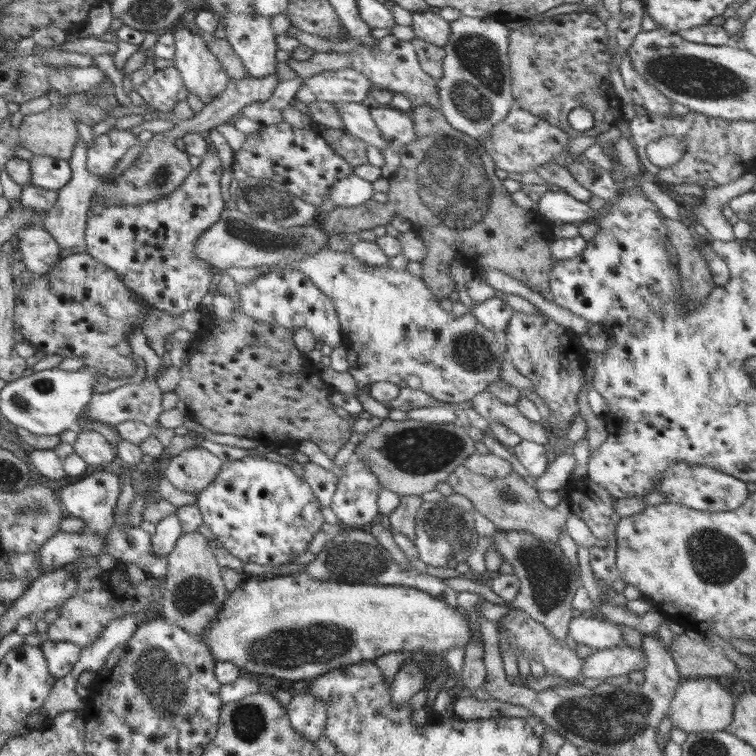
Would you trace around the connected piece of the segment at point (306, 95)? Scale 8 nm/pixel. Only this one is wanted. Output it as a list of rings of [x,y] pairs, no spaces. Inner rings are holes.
[[[338,69],[306,78],[294,98],[306,105],[314,101],[371,103],[373,91],[366,76],[352,70]]]

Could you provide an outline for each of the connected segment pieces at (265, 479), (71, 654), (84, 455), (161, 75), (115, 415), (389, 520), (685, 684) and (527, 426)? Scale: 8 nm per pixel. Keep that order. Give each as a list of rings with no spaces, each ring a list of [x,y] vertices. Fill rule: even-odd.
[[[244,456],[241,460],[224,463],[219,474],[214,478],[214,481],[210,481],[210,484],[207,484],[206,488],[203,488],[197,494],[197,498],[195,505],[198,507],[198,510],[200,510],[200,514],[202,514],[202,520],[204,520],[203,525],[208,526],[208,528],[212,530],[212,533],[214,533],[214,536],[218,539],[219,543],[226,547],[226,550],[232,556],[235,556],[245,563],[256,562],[256,564],[269,564],[270,566],[282,568],[284,564],[299,562],[298,558],[302,556],[302,553],[308,551],[306,550],[306,547],[309,546],[310,540],[312,540],[314,534],[320,530],[324,522],[324,516],[322,516],[319,501],[316,496],[314,496],[314,492],[312,492],[312,488],[310,488],[308,482],[296,476],[288,466],[284,466],[284,464],[281,464],[280,462],[271,462],[262,457]]]
[[[46,638],[39,647],[46,656],[51,676],[56,680],[64,678],[72,671],[72,667],[80,659],[82,649],[70,642],[54,642]]]
[[[98,432],[78,433],[78,439],[73,444],[74,453],[80,456],[91,470],[103,469],[116,458],[114,448]]]
[[[175,67],[156,70],[140,87],[144,101],[162,112],[173,110],[177,102],[186,100],[188,89]]]
[[[139,329],[130,334],[128,343],[132,347],[132,352],[145,360],[146,375],[140,384],[128,382],[124,388],[116,388],[111,392],[96,393],[91,397],[91,402],[84,408],[81,416],[87,416],[95,422],[101,422],[103,425],[114,426],[120,425],[125,421],[141,421],[145,426],[154,430],[159,427],[159,417],[164,411],[162,407],[163,391],[156,383],[156,377],[159,374],[158,368],[161,366],[161,357],[152,350],[148,344],[146,336]]]
[[[400,496],[400,503],[392,513],[390,513],[384,521],[393,532],[402,533],[411,541],[415,540],[416,534],[416,513],[418,507],[422,505],[423,500],[420,496]]]
[[[684,678],[675,690],[668,715],[674,728],[682,728],[688,735],[694,732],[725,731],[734,718],[734,695],[716,678]]]
[[[482,390],[471,400],[473,410],[477,411],[490,425],[502,424],[502,427],[506,426],[521,440],[528,440],[542,446],[548,445],[546,430],[525,418],[516,406],[504,404],[495,394],[486,390]]]

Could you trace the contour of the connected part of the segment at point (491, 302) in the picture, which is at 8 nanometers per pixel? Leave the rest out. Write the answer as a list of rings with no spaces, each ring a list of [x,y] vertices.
[[[498,297],[484,300],[482,304],[473,302],[472,314],[477,318],[482,326],[486,326],[488,330],[492,330],[494,334],[503,335],[508,322],[514,314],[514,309],[510,305],[506,305],[502,299]]]

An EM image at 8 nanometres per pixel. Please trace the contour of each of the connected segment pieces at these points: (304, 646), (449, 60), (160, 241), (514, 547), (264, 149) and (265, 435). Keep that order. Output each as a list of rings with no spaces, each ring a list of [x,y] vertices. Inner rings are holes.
[[[298,572],[291,575],[247,577],[234,591],[226,596],[222,610],[218,612],[218,618],[210,624],[210,630],[206,630],[206,633],[201,635],[201,640],[206,643],[206,646],[210,649],[210,653],[214,655],[215,660],[228,661],[240,668],[245,668],[246,673],[251,674],[252,677],[256,675],[267,675],[280,680],[302,680],[310,682],[314,678],[327,674],[336,668],[342,668],[342,666],[348,666],[348,664],[360,664],[364,661],[374,661],[376,658],[384,656],[384,654],[388,654],[389,652],[446,654],[448,648],[466,648],[468,643],[470,643],[470,637],[472,637],[472,632],[470,632],[466,616],[458,608],[452,608],[446,602],[442,602],[440,598],[436,600],[430,594],[426,594],[426,592],[422,592],[416,588],[375,584],[346,584],[346,582],[340,582],[340,584],[338,582],[320,582],[320,580],[314,580],[314,578]]]
[[[464,15],[449,24],[450,37],[443,47],[444,75],[437,81],[440,112],[455,129],[482,142],[489,138],[492,126],[516,106],[508,59],[511,30],[506,23],[494,19]]]
[[[208,146],[201,165],[170,194],[140,205],[102,205],[91,202],[87,212],[84,252],[118,272],[130,290],[153,308],[173,316],[200,310],[205,294],[212,292],[217,271],[194,256],[196,239],[216,223],[227,207],[220,188],[222,166],[216,150]]]
[[[498,531],[492,536],[492,540],[495,542],[494,550],[502,555],[503,560],[508,561],[514,574],[520,579],[519,592],[509,604],[537,620],[550,632],[550,636],[554,636],[562,644],[574,644],[568,629],[573,617],[572,600],[582,584],[562,549],[521,531]]]
[[[288,122],[260,124],[260,129],[246,134],[242,147],[234,152],[234,158],[249,177],[268,179],[278,182],[304,202],[319,208],[332,183],[354,173],[354,167],[332,150],[332,146],[321,135],[306,130],[303,126],[295,128]]]
[[[237,299],[236,307],[234,307],[234,315],[231,320],[220,319],[215,316],[213,312],[209,312],[214,319],[214,326],[210,328],[210,334],[207,336],[198,336],[194,341],[191,342],[188,347],[188,364],[184,368],[180,369],[181,379],[179,387],[176,390],[180,401],[187,405],[187,411],[189,416],[198,424],[202,425],[204,429],[207,429],[210,433],[220,435],[233,435],[233,436],[245,436],[250,439],[259,441],[264,446],[272,445],[277,446],[286,440],[298,440],[298,441],[310,441],[317,444],[320,450],[325,453],[328,457],[334,456],[338,450],[351,438],[350,427],[352,425],[348,420],[340,418],[336,412],[334,412],[335,406],[328,401],[330,396],[335,390],[331,384],[324,382],[319,376],[319,372],[314,366],[306,364],[304,361],[303,352],[296,348],[293,341],[293,333],[286,327],[281,327],[272,323],[258,322],[252,319],[242,311],[242,305],[238,304]]]

